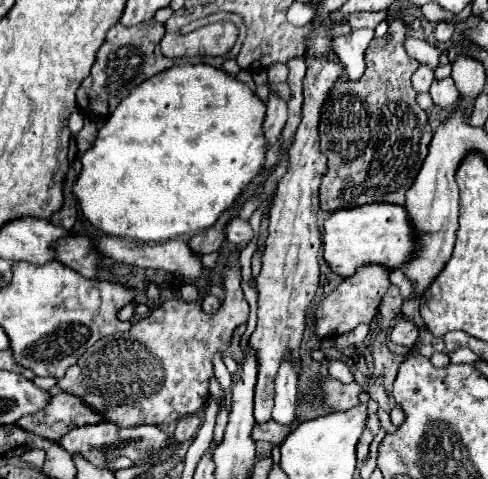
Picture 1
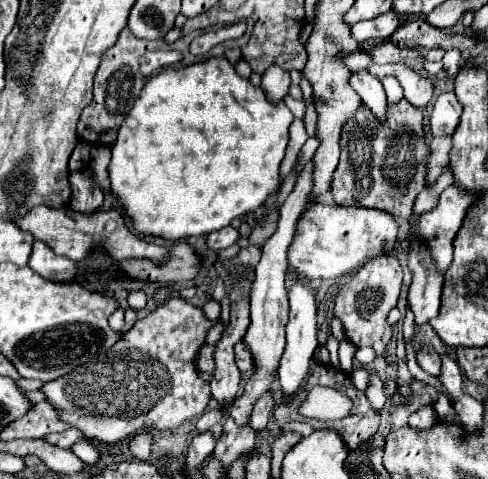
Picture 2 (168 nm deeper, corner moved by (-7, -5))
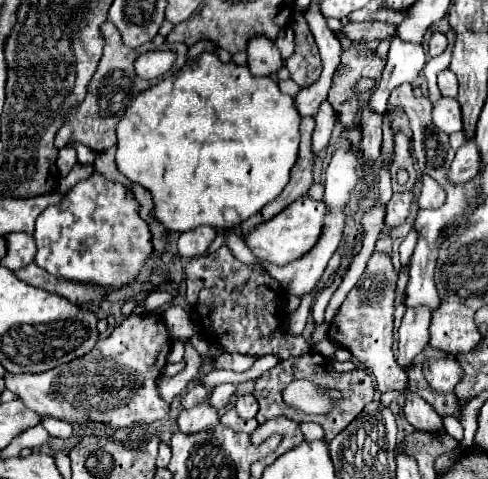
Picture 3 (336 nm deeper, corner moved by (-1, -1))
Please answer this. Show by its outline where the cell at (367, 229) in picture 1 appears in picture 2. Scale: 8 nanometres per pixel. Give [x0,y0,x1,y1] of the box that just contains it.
[289,204,399,280]

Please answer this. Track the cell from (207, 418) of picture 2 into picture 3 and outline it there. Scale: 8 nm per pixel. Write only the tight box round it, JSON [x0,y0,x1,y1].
[211,384,235,410]

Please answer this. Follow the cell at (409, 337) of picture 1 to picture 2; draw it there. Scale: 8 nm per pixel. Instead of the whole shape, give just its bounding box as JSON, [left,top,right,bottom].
[417,346,441,376]

